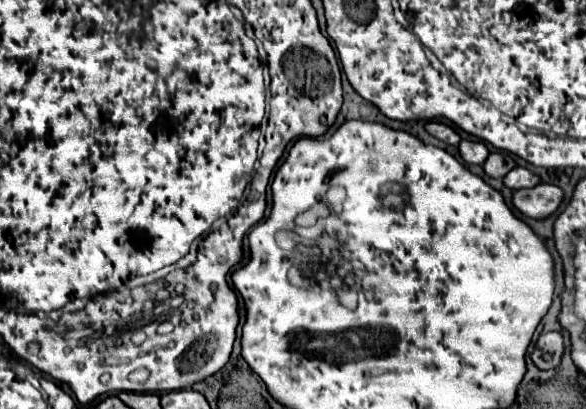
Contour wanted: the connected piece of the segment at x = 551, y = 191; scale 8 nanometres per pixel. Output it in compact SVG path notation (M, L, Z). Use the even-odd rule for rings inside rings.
M537 184L535 188L523 188L513 194L513 204L529 218L547 218L563 202L563 190L553 184Z

